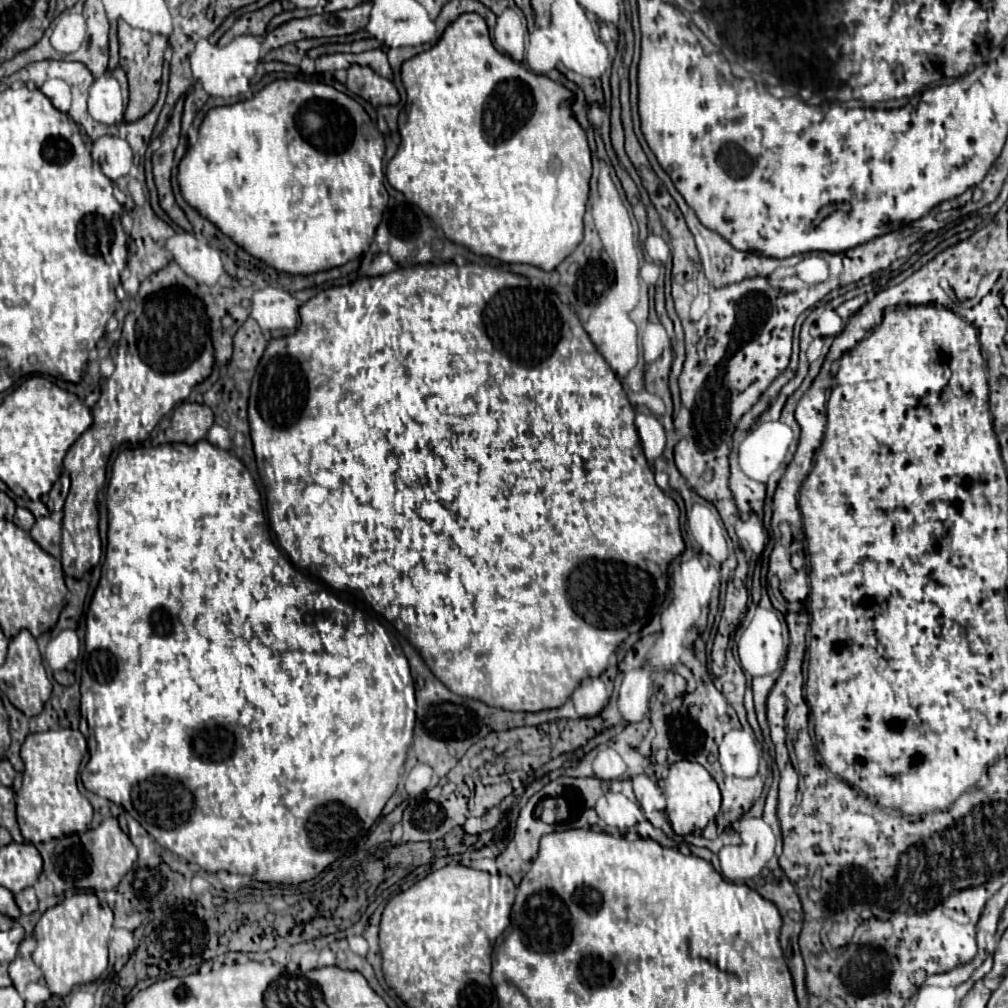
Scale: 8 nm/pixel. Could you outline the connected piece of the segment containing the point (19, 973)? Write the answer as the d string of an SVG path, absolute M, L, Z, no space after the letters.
M27 937L21 941L19 945L19 953L17 957L13 959L13 963L9 965L9 977L15 985L15 989L19 993L25 991L27 983L31 981L39 981L43 975L41 975L41 969L33 963L33 949L35 949L35 939L33 937Z

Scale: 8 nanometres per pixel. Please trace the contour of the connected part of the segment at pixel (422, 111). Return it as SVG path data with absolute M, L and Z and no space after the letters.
M463 13L461 17L457 17L457 21L453 21L453 25L449 25L449 29L445 29L441 39L431 49L405 61L401 67L401 79L407 91L407 103L399 113L401 145L385 171L389 185L401 191L427 217L431 217L433 223L439 225L445 237L451 239L453 243L465 245L477 255L491 255L505 263L527 263L543 271L553 271L565 257L573 253L573 249L583 239L583 213L585 213L589 177L591 177L591 151L587 145L587 137L581 125L571 117L571 109L569 109L573 93L545 75L531 73L521 63L515 63L509 55L499 53L489 39L485 21L477 13Z

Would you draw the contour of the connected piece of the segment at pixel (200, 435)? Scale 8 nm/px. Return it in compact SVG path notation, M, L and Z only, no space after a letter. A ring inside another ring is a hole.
M181 403L175 407L171 425L165 431L169 443L197 443L207 437L213 425L213 411L201 403Z

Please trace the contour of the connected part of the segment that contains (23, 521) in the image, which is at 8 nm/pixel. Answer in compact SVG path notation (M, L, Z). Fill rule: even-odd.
M17 507L13 522L15 525L19 525L21 529L25 529L25 531L31 531L31 527L33 527L33 524L35 523L35 517L28 509Z

